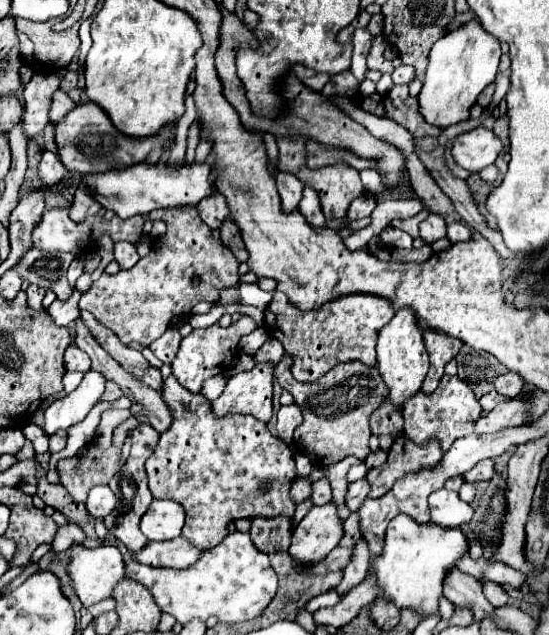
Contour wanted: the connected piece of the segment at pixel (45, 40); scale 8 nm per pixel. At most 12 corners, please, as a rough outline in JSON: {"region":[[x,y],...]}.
{"region":[[16,19],[34,43],[34,59],[62,69],[80,47],[80,23],[62,33],[58,21]]}

